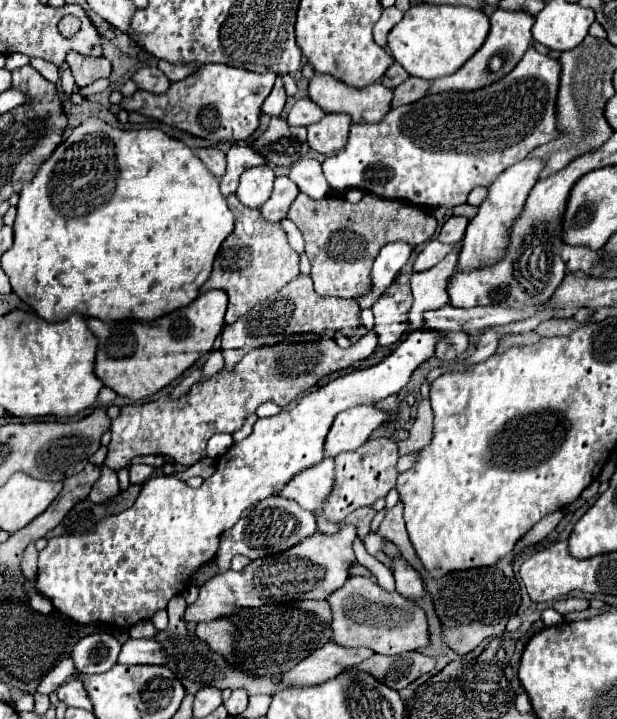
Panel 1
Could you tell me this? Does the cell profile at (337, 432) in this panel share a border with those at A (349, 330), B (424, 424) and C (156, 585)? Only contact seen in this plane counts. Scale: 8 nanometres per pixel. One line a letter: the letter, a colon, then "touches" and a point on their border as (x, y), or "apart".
A: apart
B: apart
C: touches (335, 418)

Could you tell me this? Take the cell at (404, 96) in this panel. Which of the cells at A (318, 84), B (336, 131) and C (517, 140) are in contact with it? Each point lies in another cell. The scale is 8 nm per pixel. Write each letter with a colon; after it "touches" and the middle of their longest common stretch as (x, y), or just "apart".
A: touches (392, 99)
B: apart
C: touches (411, 102)

